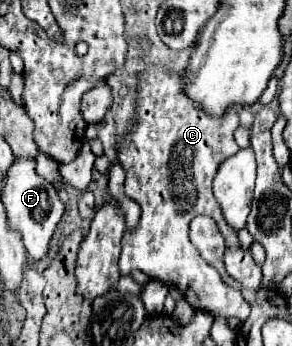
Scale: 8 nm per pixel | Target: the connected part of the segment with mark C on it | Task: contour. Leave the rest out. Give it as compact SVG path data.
M149 65L137 83L135 121L137 125L121 141L119 161L127 175L125 195L141 207L141 217L121 239L121 275L139 269L151 279L175 285L195 309L207 311L213 317L237 317L245 321L251 307L241 291L225 285L219 273L205 263L189 241L189 221L201 213L213 217L227 245L227 273L245 289L259 289L261 267L255 263L251 251L241 247L237 231L229 227L213 195L213 177L219 165L239 151L233 139L239 127L237 111L229 109L221 117L209 117L201 105L185 93L181 73L171 71L169 65Z

